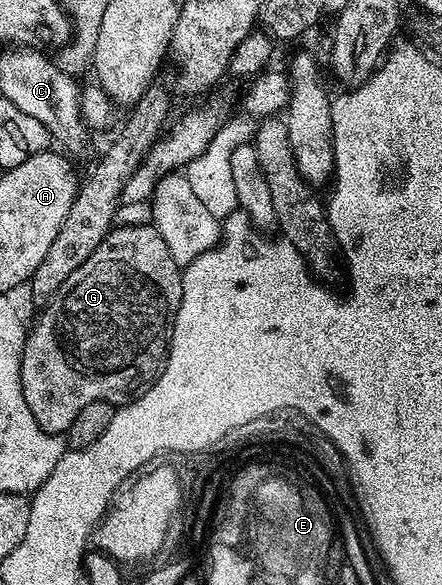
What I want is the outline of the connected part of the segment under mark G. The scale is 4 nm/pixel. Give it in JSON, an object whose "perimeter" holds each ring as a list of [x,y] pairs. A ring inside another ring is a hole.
{"perimeter":[[[150,222],[112,227],[91,257],[66,273],[60,290],[29,329],[20,366],[25,401],[37,424],[54,435],[67,433],[87,404],[133,398],[154,385],[166,367],[174,319],[182,301],[183,269],[172,260],[167,243]]]}

